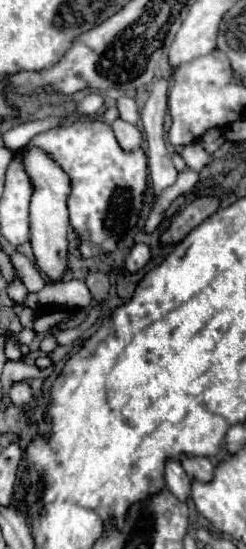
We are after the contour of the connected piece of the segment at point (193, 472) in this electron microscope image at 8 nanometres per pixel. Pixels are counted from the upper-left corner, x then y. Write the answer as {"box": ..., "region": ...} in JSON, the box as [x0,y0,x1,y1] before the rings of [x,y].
{"box":[181,457,213,483],"region":[[[181,457],[181,465],[195,481],[209,483],[213,479],[213,463],[207,457]]]}

